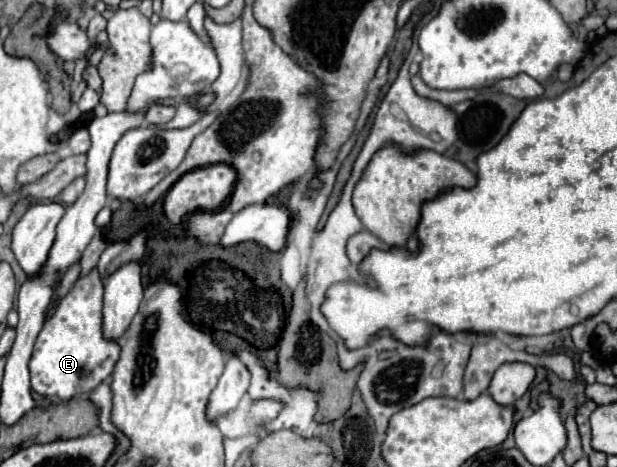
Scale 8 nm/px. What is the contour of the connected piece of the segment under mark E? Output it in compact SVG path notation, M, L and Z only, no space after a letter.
M92 268L86 276L80 276L72 290L60 300L58 314L46 320L42 332L36 338L34 352L30 358L32 390L50 398L70 400L74 396L84 396L94 390L102 380L106 380L118 358L120 344L116 340L104 338L102 324L102 290L104 280L98 268Z

